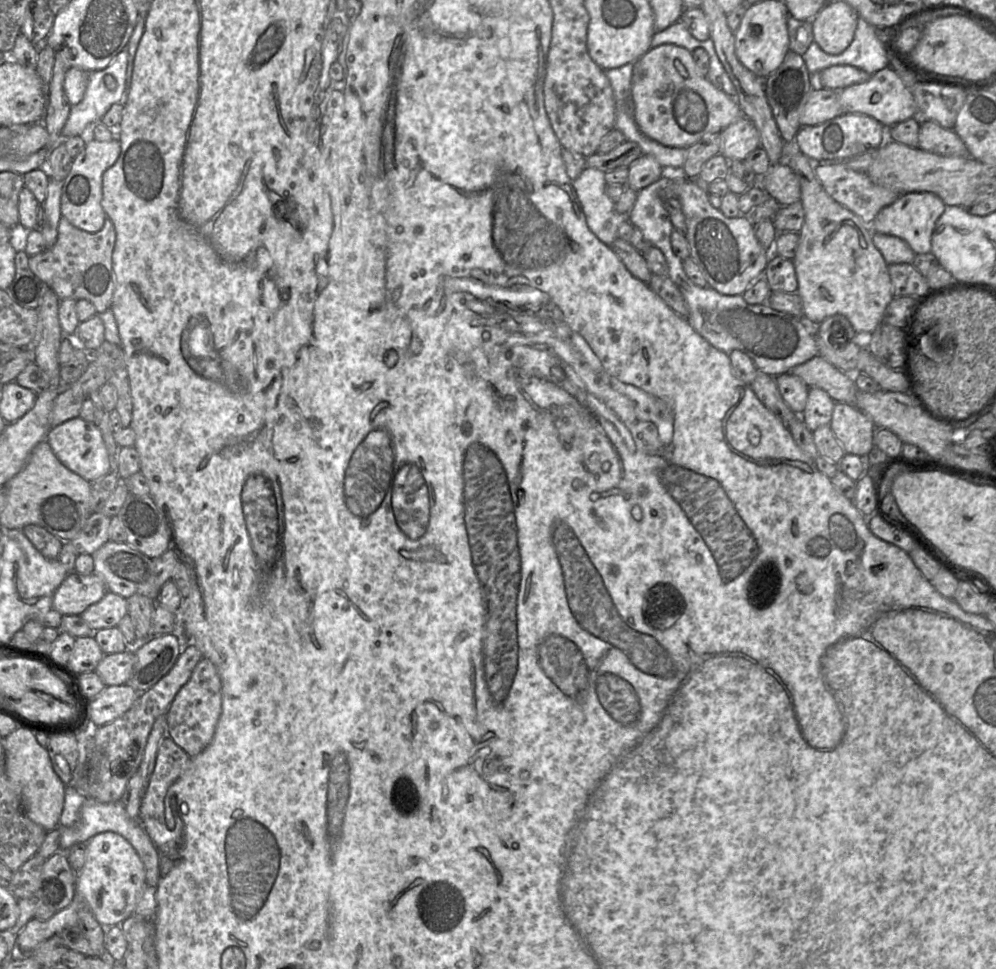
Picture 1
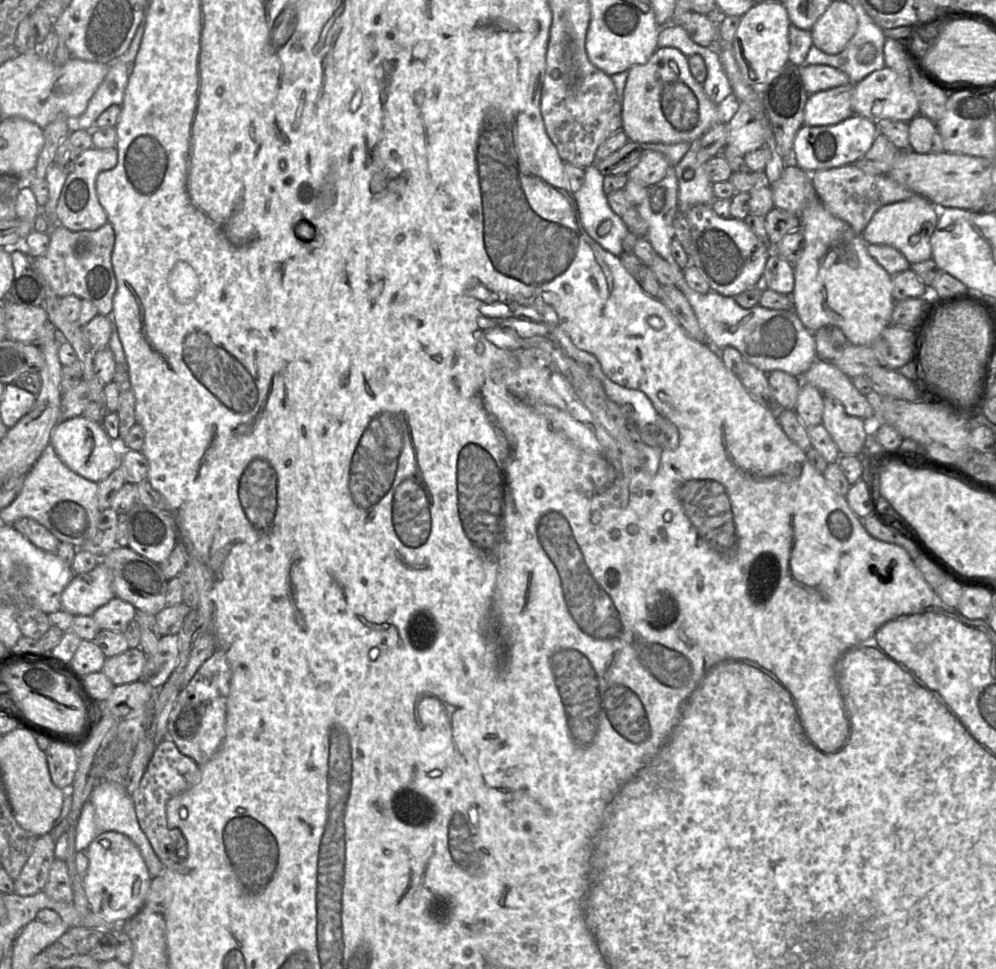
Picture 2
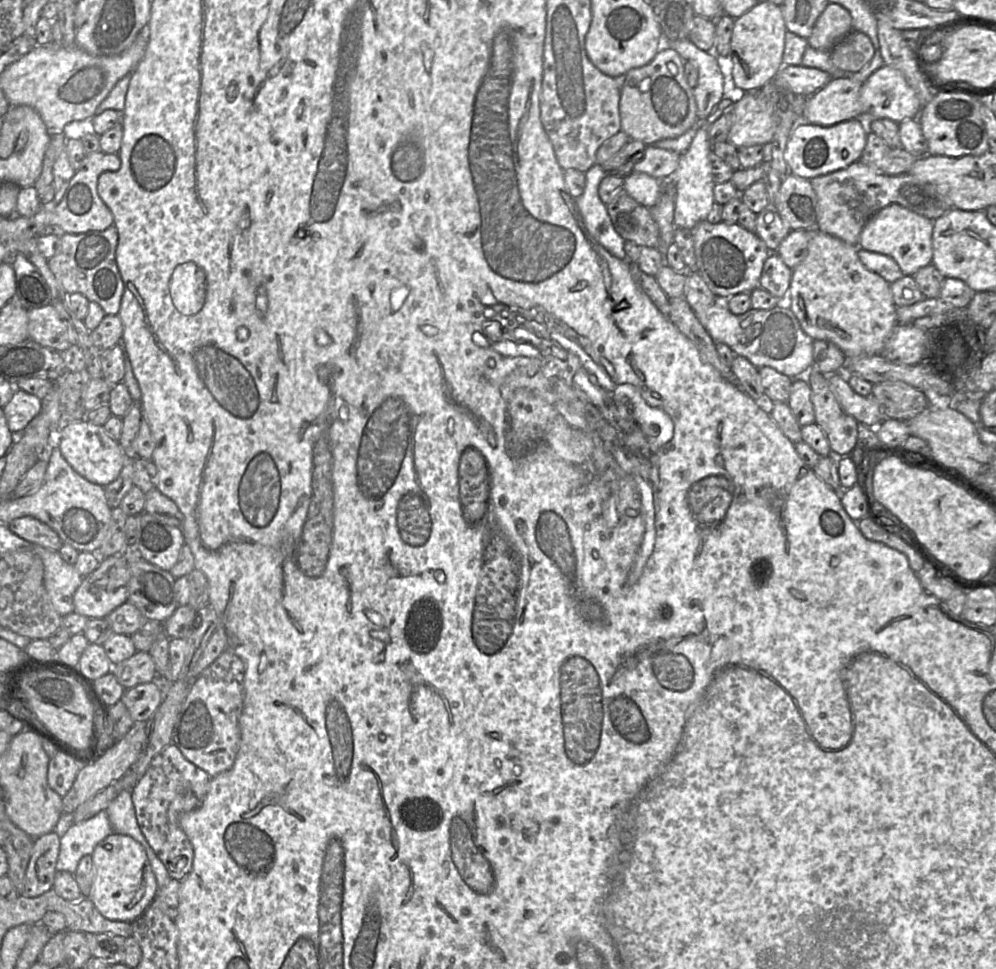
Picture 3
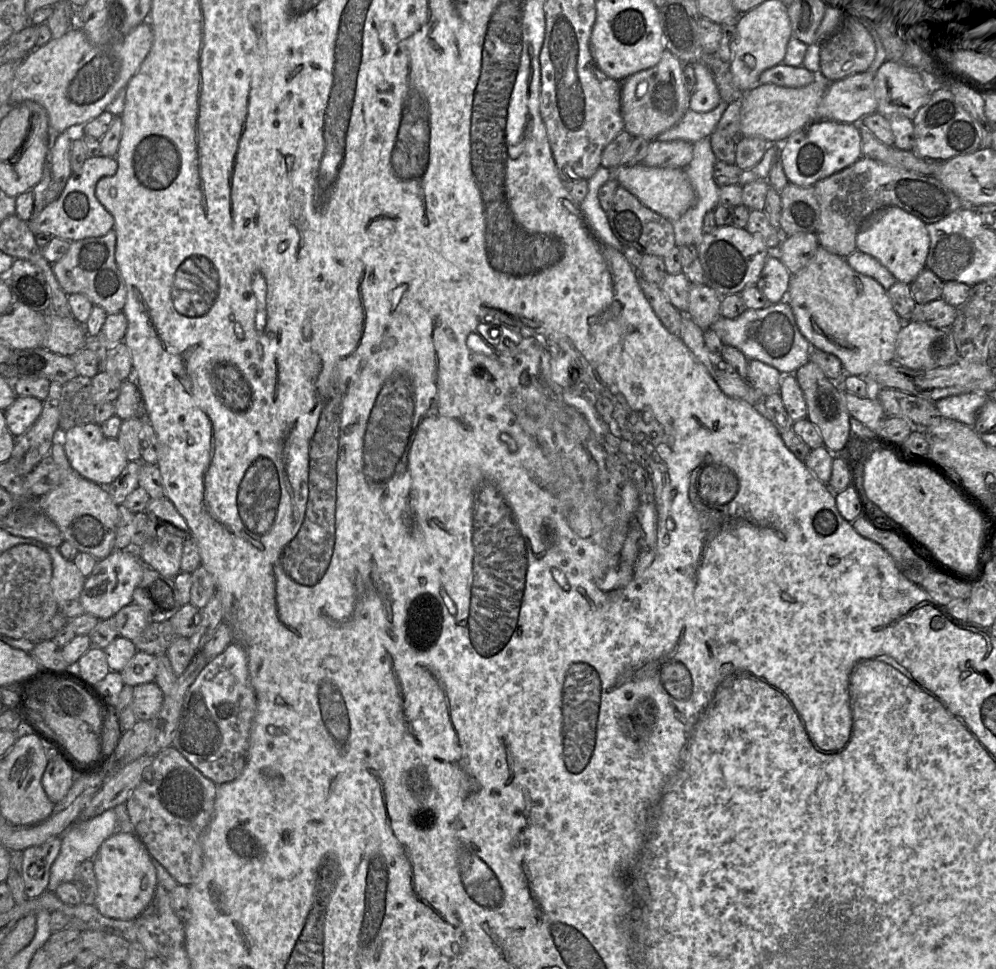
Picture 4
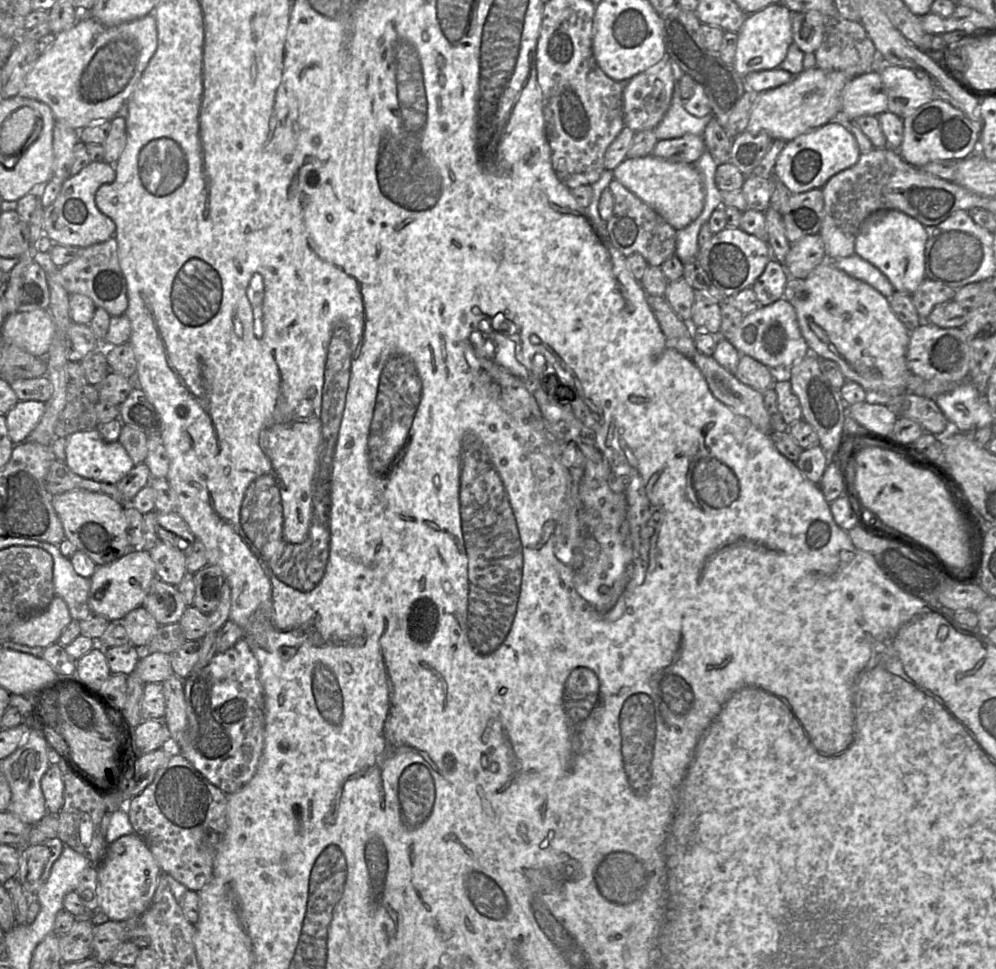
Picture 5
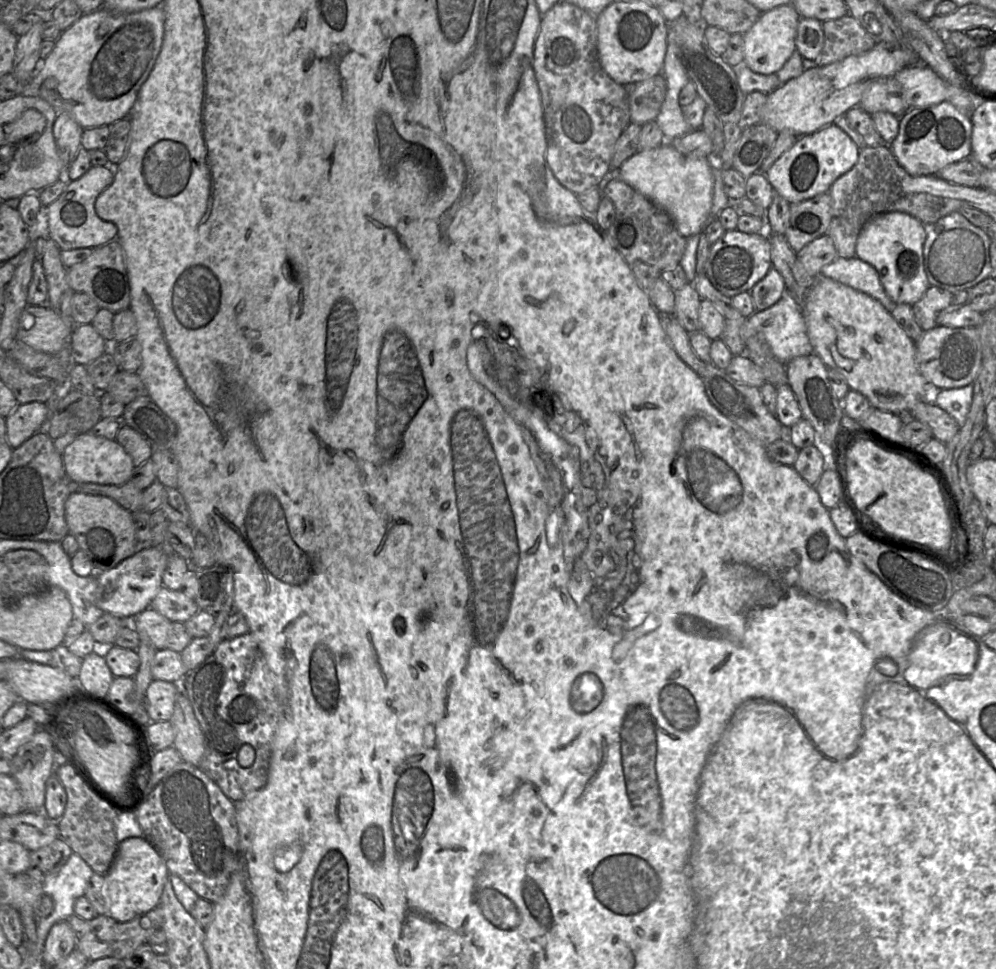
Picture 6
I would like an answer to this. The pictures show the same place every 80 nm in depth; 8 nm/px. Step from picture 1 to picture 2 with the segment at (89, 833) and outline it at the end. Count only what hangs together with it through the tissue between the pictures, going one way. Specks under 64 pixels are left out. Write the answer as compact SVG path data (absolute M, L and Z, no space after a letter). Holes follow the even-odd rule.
M99 781L92 790L88 801L94 806L95 809L94 821L98 834L114 831L129 837L140 850L151 875L151 879L159 876L163 871L164 865L155 854L146 835L142 831L137 820L132 797L127 794L122 783Z

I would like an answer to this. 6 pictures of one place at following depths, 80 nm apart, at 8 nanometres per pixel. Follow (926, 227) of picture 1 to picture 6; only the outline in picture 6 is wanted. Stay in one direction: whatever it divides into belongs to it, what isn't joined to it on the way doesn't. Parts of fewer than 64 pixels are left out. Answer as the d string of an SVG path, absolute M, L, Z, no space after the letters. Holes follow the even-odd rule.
M887 212L864 224L856 241L855 255L876 269L886 294L893 302L913 305L929 287L923 262L925 239L924 224L918 219L904 212Z

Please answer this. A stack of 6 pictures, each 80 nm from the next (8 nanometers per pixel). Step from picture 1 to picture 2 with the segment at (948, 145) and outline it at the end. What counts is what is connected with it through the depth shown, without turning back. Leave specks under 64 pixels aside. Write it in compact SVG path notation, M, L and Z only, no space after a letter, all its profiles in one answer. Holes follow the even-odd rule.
M917 115L909 125L910 149L919 154L944 152L942 138L934 122L925 116Z

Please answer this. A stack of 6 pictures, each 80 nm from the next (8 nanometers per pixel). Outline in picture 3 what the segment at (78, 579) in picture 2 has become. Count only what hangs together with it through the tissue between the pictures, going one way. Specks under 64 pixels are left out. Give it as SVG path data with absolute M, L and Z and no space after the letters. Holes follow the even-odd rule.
M125 554L100 558L98 567L82 582L73 596L74 612L87 618L105 618L127 602L129 563Z

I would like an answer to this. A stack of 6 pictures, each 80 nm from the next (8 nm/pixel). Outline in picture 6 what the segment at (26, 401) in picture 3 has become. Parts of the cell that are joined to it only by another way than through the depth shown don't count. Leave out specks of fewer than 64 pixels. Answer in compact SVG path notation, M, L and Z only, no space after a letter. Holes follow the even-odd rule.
M46 403L19 404L5 418L8 443L13 449L18 448L34 434L45 429L48 419L49 407Z

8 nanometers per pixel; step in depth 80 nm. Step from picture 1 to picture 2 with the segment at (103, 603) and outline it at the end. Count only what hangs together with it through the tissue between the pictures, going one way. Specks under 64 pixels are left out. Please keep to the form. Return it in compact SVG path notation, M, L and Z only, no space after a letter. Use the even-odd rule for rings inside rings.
M115 596L108 603L99 607L93 613L92 618L101 630L123 633L135 618L136 612L133 605Z

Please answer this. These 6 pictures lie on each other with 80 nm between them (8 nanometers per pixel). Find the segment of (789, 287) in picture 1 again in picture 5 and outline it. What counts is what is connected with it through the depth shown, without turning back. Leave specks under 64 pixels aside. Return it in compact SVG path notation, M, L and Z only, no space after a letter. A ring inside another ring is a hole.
M771 259L762 275L752 286L762 307L784 299L785 287L791 278L783 264Z

